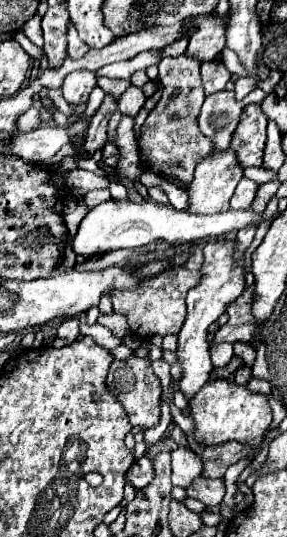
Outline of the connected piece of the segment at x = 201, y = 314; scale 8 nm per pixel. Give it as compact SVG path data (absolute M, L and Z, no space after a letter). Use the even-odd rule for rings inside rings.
M230 239L208 241L204 245L204 263L200 267L202 279L196 287L192 287L188 291L188 297L186 297L188 317L178 333L178 349L174 353L164 351L164 357L162 357L170 365L174 365L174 363L180 365L182 377L178 381L178 387L186 399L192 399L192 395L200 391L200 387L208 381L208 375L212 371L212 361L210 361L210 353L208 353L210 345L206 339L208 327L224 313L226 305L232 303L244 291L244 265L242 265L242 261L238 267L232 265L232 251L234 251L234 241L230 241Z

